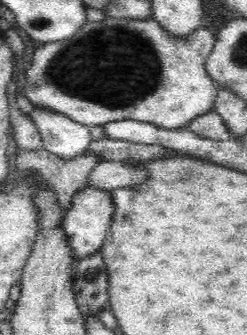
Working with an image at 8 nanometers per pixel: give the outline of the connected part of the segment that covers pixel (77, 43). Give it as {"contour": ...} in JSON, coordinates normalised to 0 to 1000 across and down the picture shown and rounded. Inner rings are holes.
{"contour":[[[433,48],[417,63],[352,66],[296,116],[190,128],[146,146],[117,209],[93,212],[93,278],[138,319],[231,331],[348,376],[534,355],[713,388],[866,325],[883,263],[838,221],[834,194],[870,122],[870,104],[826,81],[789,87],[749,116],[713,116],[619,54],[559,63]]]}

